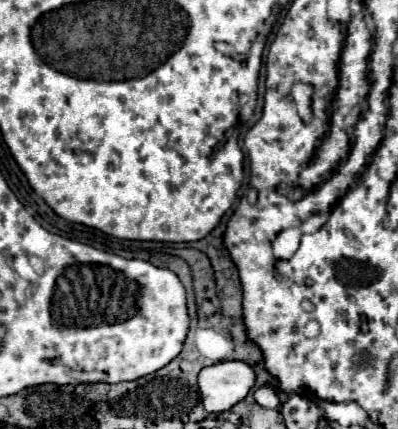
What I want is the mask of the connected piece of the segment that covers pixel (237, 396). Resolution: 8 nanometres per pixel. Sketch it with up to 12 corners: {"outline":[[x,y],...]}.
{"outline":[[239,360],[199,372],[207,412],[225,412],[255,384]]}

